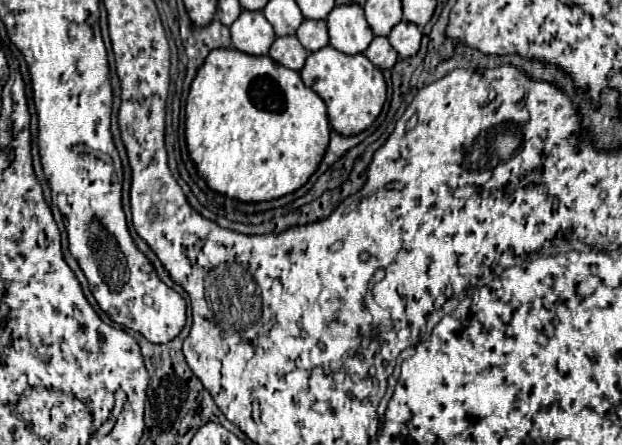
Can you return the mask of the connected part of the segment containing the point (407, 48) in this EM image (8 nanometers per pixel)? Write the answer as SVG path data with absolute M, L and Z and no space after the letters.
M401 21L391 29L387 39L389 39L391 47L399 53L401 59L409 59L409 57L417 55L417 51L419 51L421 31L417 25L413 25L409 21Z

